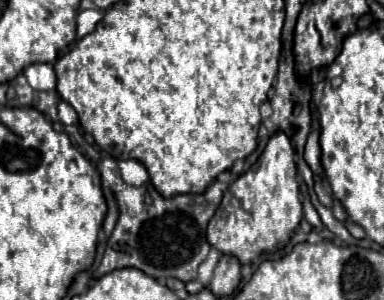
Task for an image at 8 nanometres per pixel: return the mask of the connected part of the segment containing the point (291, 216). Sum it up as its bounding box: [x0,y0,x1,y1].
[206,132,302,264]

